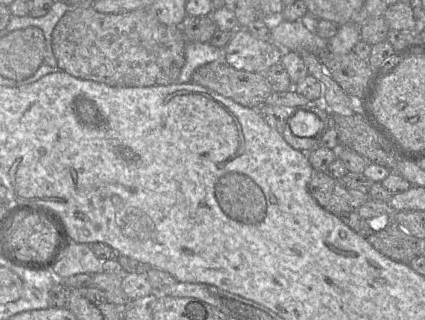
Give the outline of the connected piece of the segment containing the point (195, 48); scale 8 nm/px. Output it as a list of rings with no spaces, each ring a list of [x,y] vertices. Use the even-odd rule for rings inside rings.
[[[187,42],[184,50],[185,63],[177,79],[177,84],[191,83],[193,72],[202,65],[224,61],[224,49],[210,43]]]

